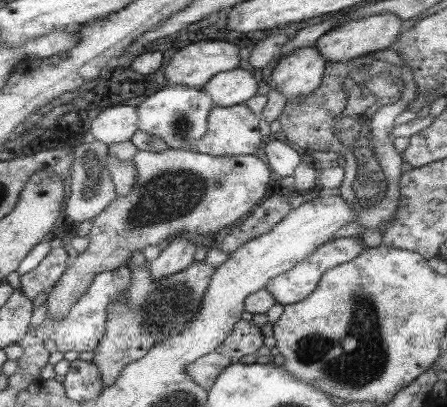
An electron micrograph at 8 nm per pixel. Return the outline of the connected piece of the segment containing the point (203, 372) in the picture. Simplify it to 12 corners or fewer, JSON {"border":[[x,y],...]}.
{"border":[[241,319],[232,336],[187,373],[208,391],[229,365],[261,354],[265,334]]}

